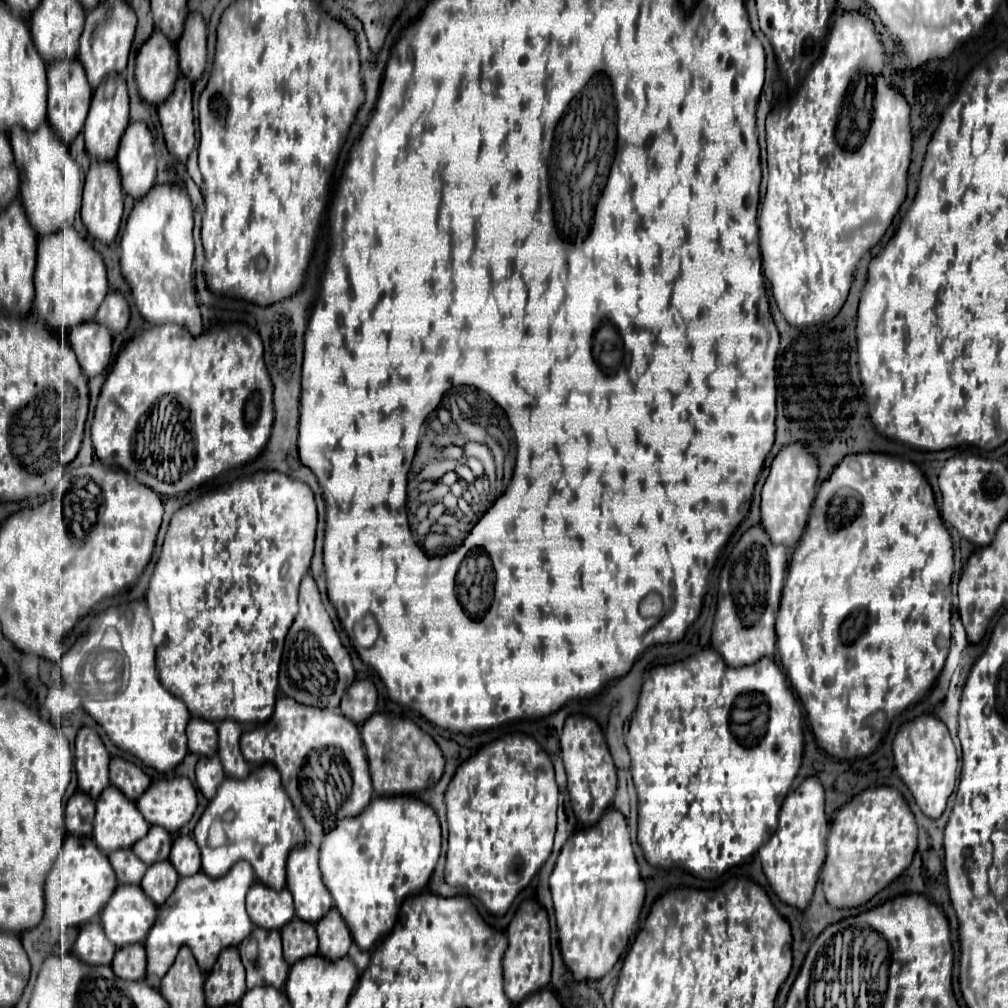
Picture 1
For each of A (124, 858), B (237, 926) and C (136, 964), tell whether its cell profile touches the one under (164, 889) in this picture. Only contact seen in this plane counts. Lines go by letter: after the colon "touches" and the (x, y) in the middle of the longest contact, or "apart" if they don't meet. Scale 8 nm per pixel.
A: touches (143, 876)
B: touches (171, 893)
C: apart

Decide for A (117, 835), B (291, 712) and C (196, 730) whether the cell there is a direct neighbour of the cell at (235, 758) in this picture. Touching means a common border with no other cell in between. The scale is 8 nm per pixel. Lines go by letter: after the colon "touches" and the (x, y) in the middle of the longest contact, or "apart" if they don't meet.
A: apart
B: touches (242, 752)
C: touches (218, 739)

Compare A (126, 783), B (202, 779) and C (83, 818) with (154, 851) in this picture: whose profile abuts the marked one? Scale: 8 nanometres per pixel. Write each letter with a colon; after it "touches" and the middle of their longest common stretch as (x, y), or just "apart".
A: apart
B: apart
C: apart

